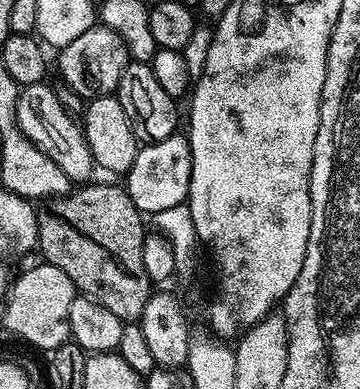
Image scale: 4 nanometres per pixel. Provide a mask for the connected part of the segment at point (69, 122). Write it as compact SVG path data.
M49 84L24 85L18 90L18 102L16 103L16 119L22 134L64 175L68 175L71 182L86 183L91 180L95 163L92 159L92 151L86 142L86 136L82 134L81 124L77 120L70 118L68 110L62 106L62 101L49 89Z

